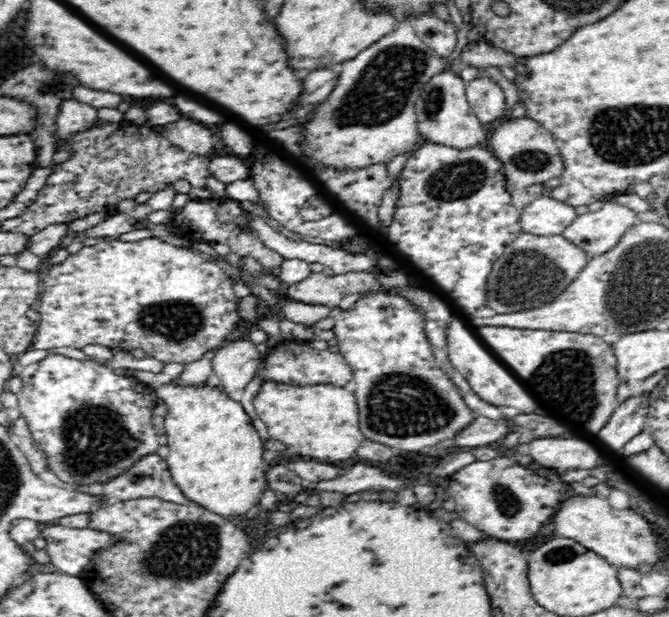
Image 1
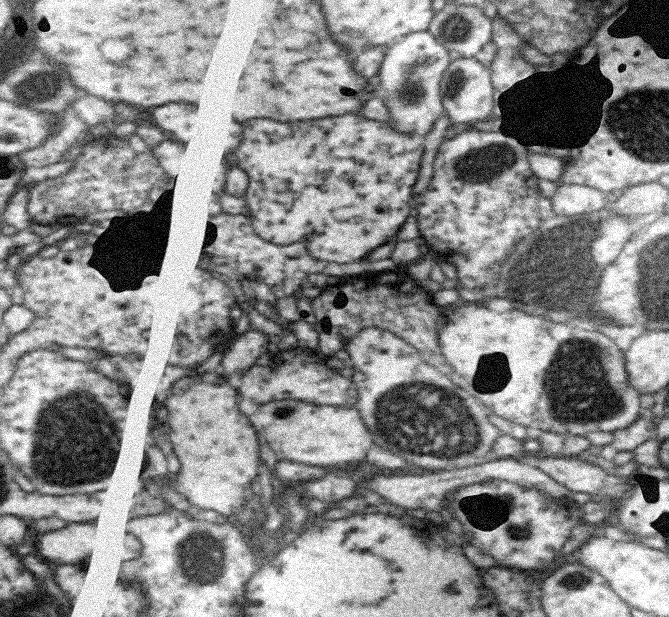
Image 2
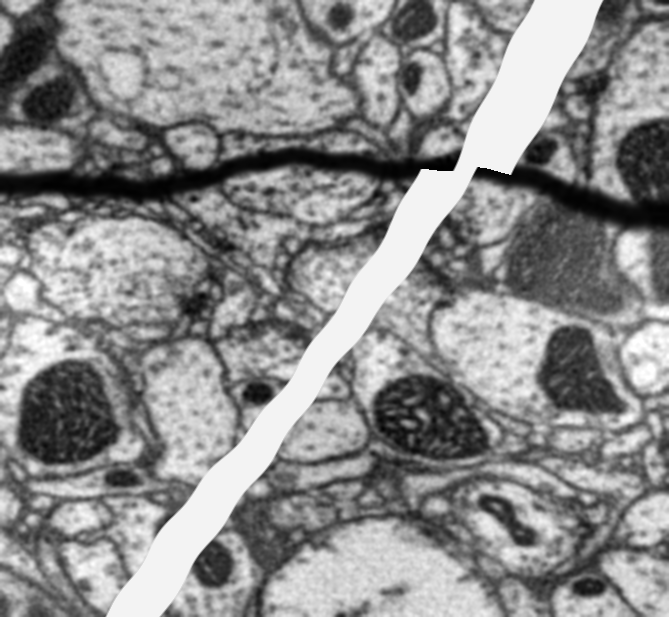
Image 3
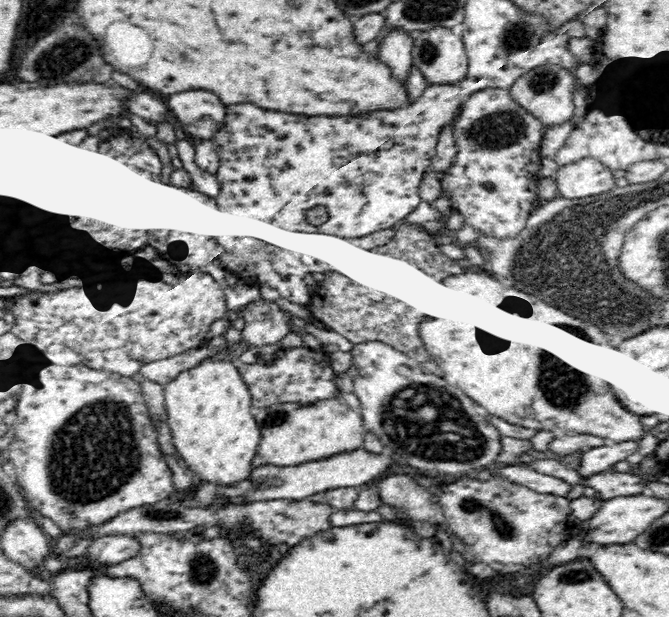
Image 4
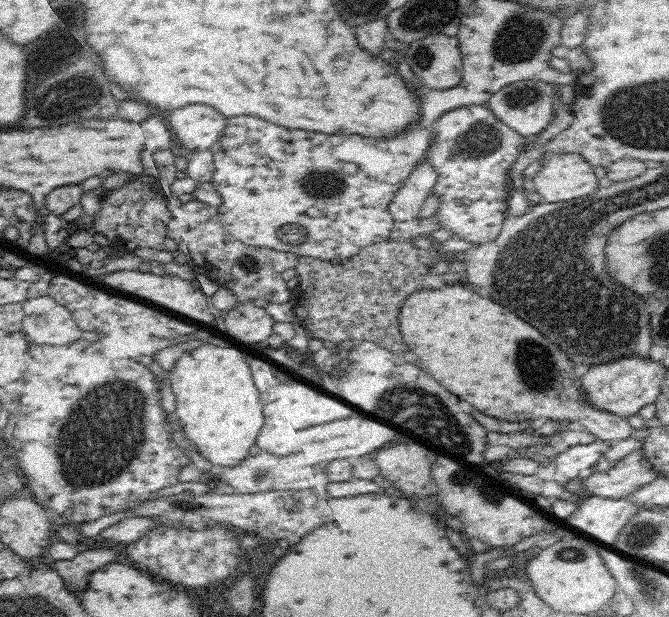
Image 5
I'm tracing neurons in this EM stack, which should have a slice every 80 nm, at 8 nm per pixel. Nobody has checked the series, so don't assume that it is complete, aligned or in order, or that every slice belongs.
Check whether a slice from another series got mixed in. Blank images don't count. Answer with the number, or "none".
none

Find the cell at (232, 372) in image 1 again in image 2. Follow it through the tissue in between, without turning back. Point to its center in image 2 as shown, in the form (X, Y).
(242, 356)

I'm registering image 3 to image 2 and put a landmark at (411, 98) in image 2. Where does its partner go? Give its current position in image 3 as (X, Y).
(375, 102)

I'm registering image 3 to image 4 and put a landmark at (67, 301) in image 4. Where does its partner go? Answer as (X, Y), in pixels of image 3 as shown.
(84, 232)

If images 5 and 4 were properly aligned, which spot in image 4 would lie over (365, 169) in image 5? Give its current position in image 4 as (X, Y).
(394, 143)

